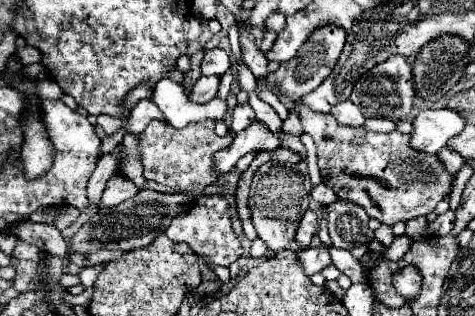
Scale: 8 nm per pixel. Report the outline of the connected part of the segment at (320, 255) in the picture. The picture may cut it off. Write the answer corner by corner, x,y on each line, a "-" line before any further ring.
304,248
304,250
298,250
296,258
306,276
312,276
312,274
320,272
324,266
332,264
326,248

